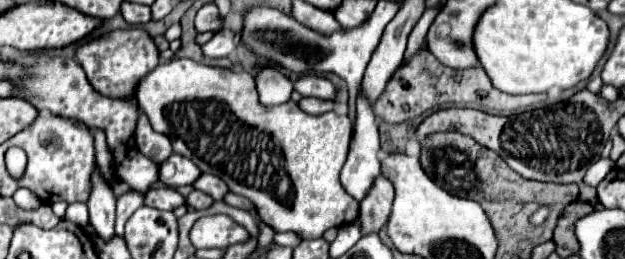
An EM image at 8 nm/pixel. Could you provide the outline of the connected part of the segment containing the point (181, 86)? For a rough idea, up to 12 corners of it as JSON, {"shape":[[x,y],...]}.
{"shape":[[177,58],[151,128],[275,232],[359,216],[347,114],[259,108],[247,72]]}

